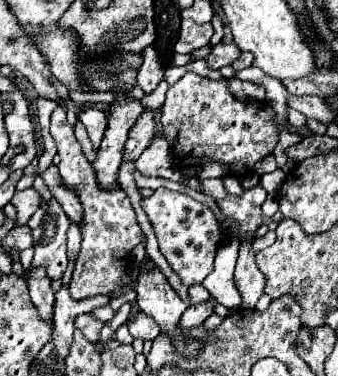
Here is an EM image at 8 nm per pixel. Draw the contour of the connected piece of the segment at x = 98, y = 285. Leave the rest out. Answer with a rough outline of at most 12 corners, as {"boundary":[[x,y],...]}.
{"boundary":[[51,114],[59,174],[83,206],[69,292],[113,294],[143,242],[123,190],[97,186],[65,120]]}

